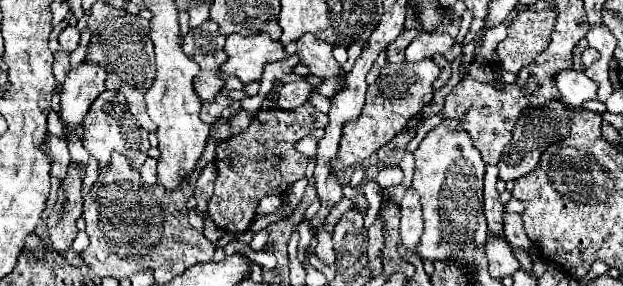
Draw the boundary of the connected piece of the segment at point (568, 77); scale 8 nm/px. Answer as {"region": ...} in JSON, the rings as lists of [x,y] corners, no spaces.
{"region":[[[559,71],[559,75],[555,75],[555,87],[563,101],[573,107],[579,107],[583,101],[597,99],[597,85],[583,71]]]}

